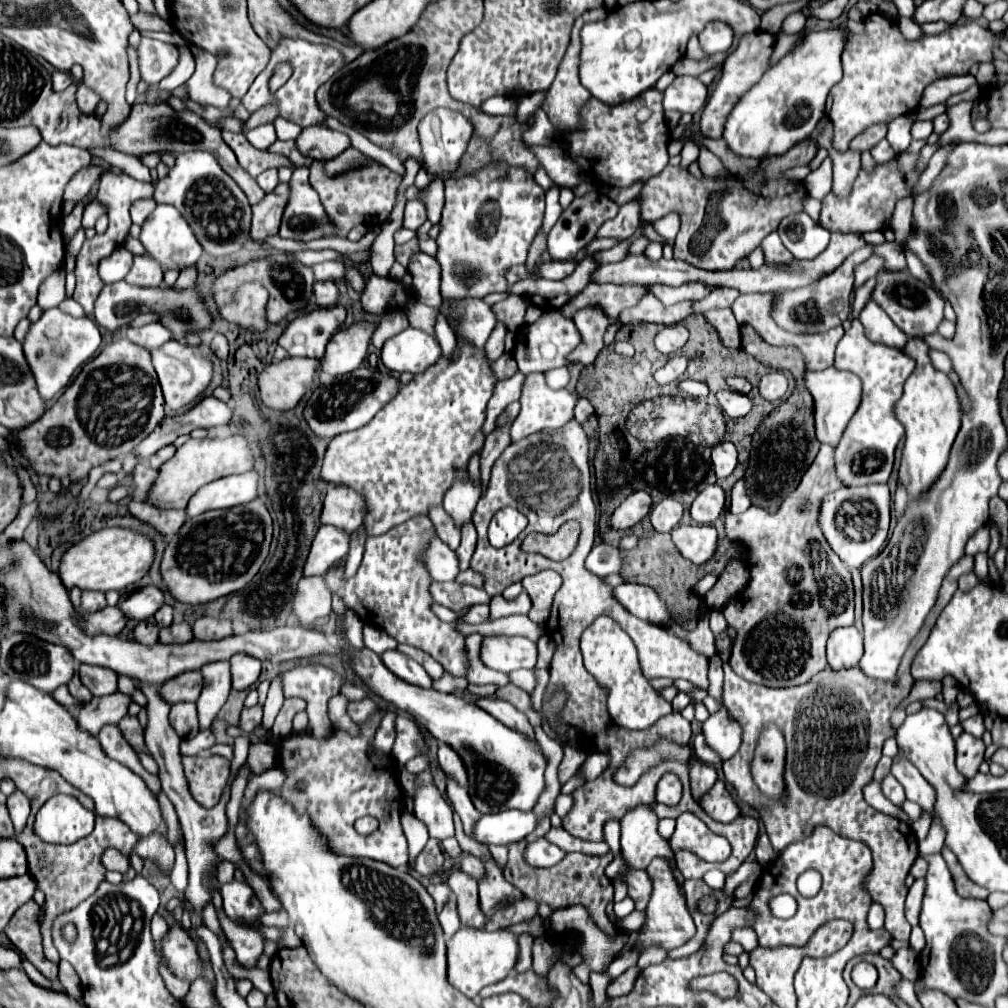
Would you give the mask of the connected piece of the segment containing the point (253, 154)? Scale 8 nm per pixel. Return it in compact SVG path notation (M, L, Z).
M223 130L221 136L227 142L227 146L235 152L239 164L251 176L259 176L267 168L281 168L281 166L295 168L291 164L291 160L283 154L275 154L275 152L269 152L269 150L257 150L255 146L249 146L249 140L245 138L245 134L233 134L233 132Z

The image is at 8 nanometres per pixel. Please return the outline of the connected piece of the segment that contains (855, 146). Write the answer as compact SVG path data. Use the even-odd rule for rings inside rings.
M881 124L867 128L863 134L859 134L853 142L851 142L851 150L853 152L865 152L871 150L879 140L883 140L885 132L881 132Z

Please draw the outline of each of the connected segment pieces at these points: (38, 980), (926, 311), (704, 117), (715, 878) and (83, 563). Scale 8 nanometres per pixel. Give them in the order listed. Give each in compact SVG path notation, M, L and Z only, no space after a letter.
M27 959L24 960L24 970L28 977L38 986L50 988L51 983Z
M879 270L875 276L875 292L871 294L871 300L877 302L887 314L889 318L909 336L927 336L937 332L939 322L943 320L943 298L925 282L917 280L915 276L911 276L911 272L883 272Z
M755 30L749 32L747 36L741 38L737 50L725 60L723 64L723 72L721 78L717 80L717 86L709 98L709 102L705 104L703 112L701 112L701 134L705 138L721 138L723 126L727 122L727 116L731 114L731 110L735 108L735 104L739 102L739 98L757 84L757 80L765 74L765 70L769 68L769 60L771 60L771 52L775 46L775 36L763 30Z
M711 870L711 872L707 872L707 874L703 876L703 882L705 882L707 886L711 886L713 890L721 890L723 884L725 884L725 874L719 872L719 870Z
M105 528L99 530L81 542L69 546L65 554L61 556L59 564L59 578L63 580L63 586L67 590L79 588L79 590L123 590L135 582L139 582L147 570L153 564L153 542L129 528Z

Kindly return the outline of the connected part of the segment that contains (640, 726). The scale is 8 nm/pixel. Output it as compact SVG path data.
M599 616L581 636L581 652L585 668L595 676L595 680L609 690L607 708L611 720L629 730L649 730L659 718L673 712L671 702L667 702L655 688L647 684L639 670L635 644L631 638L615 624L609 616Z

